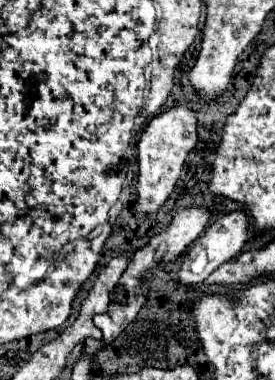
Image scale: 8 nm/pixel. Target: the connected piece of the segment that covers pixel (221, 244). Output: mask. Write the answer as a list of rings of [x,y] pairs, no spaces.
[[[232,211],[226,213],[222,217],[218,217],[208,229],[206,233],[192,245],[192,249],[188,251],[188,255],[184,257],[182,269],[178,273],[182,283],[202,283],[212,271],[216,271],[222,263],[230,261],[232,257],[236,257],[244,243],[248,241],[248,225],[250,225],[250,217],[244,211]]]

